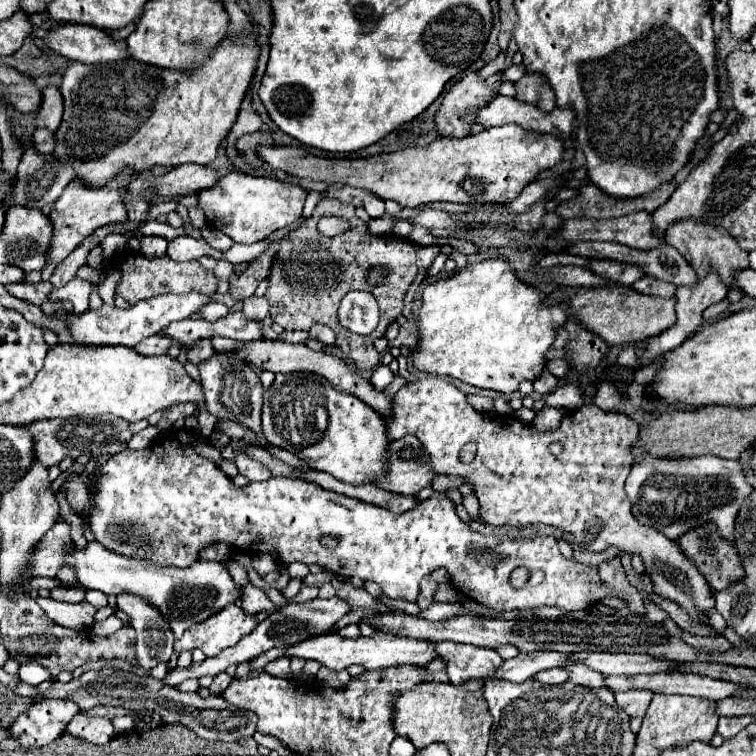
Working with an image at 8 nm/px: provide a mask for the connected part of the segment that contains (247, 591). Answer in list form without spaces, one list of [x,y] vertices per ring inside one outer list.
[[[245,585],[243,587],[243,599],[241,599],[241,609],[245,613],[251,613],[251,615],[257,615],[261,611],[273,611],[275,605],[271,603],[271,599],[255,585]]]

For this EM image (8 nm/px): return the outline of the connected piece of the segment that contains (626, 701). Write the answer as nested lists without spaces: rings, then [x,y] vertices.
[[[625,691],[625,693],[615,693],[617,705],[629,715],[629,717],[645,717],[645,711],[653,699],[653,693],[643,693],[639,691]]]

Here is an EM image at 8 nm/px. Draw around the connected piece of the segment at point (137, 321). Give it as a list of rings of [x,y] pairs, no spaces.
[[[201,293],[159,295],[159,297],[139,301],[131,307],[127,307],[127,309],[117,309],[117,307],[103,305],[99,311],[85,311],[81,317],[77,317],[73,313],[71,315],[67,313],[67,319],[69,319],[71,335],[77,341],[87,341],[87,343],[93,343],[93,345],[127,345],[127,347],[135,347],[141,339],[159,333],[159,329],[167,327],[171,321],[191,317],[205,303],[209,303],[209,297],[201,295]]]

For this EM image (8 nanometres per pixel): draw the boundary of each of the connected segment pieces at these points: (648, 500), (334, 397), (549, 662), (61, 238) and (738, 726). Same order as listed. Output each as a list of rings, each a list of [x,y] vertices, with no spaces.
[[[643,457],[641,463],[631,467],[625,481],[625,493],[631,501],[633,517],[641,525],[653,527],[669,539],[679,539],[707,521],[713,523],[719,535],[735,547],[735,519],[743,503],[751,497],[753,487],[745,481],[739,461],[725,461],[719,457],[659,461],[655,457]]]
[[[297,371],[297,373],[277,373],[275,381],[263,395],[263,435],[265,439],[281,447],[299,459],[307,461],[319,471],[331,473],[335,479],[349,485],[367,485],[373,477],[379,477],[385,467],[385,449],[387,449],[387,427],[379,413],[373,407],[357,399],[355,395],[335,391],[331,383],[315,373]]]
[[[519,653],[515,659],[507,659],[495,669],[495,679],[511,681],[511,683],[523,683],[525,679],[533,677],[535,673],[551,667],[563,667],[563,661],[567,661],[567,653]]]
[[[119,173],[119,177],[115,177],[115,181],[109,181],[103,189],[85,189],[87,185],[81,185],[81,181],[71,181],[67,185],[67,189],[55,201],[51,213],[47,215],[53,223],[53,237],[47,253],[47,263],[41,269],[41,281],[49,281],[53,269],[63,261],[63,257],[79,247],[83,239],[89,237],[97,227],[127,221],[127,211],[123,209],[123,205],[119,205],[119,193],[123,193],[123,185],[127,185],[131,177],[135,177],[135,173]]]
[[[743,715],[743,717],[721,717],[719,719],[719,725],[717,725],[717,733],[723,737],[723,739],[731,739],[735,737],[743,727],[747,727],[755,717],[751,715]]]

